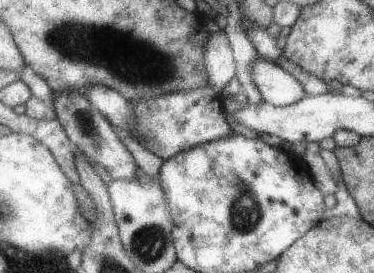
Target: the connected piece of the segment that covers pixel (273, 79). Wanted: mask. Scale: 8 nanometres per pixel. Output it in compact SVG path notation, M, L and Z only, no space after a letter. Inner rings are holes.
M260 55L254 56L248 62L248 69L264 102L273 106L287 106L306 96L294 75Z

